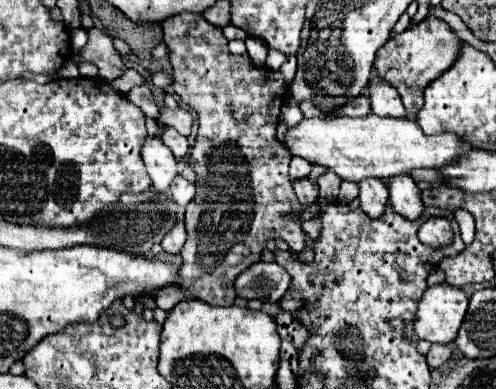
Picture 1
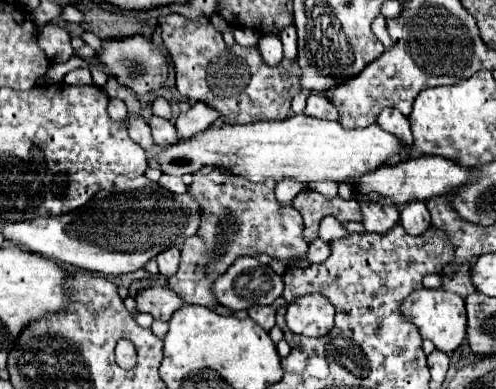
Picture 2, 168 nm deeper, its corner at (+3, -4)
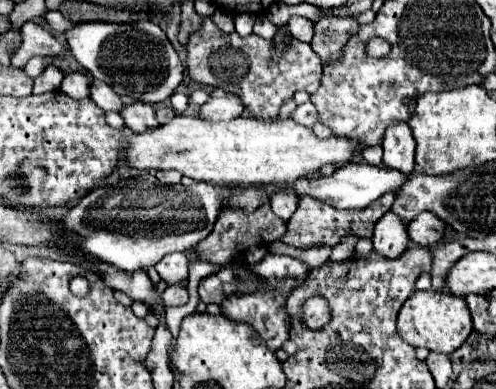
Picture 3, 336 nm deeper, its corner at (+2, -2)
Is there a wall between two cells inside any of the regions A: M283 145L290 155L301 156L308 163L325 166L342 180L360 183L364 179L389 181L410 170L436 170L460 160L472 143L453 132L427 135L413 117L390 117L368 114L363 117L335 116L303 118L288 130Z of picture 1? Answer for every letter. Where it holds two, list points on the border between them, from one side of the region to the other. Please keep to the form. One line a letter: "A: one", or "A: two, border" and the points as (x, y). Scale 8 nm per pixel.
A: one

